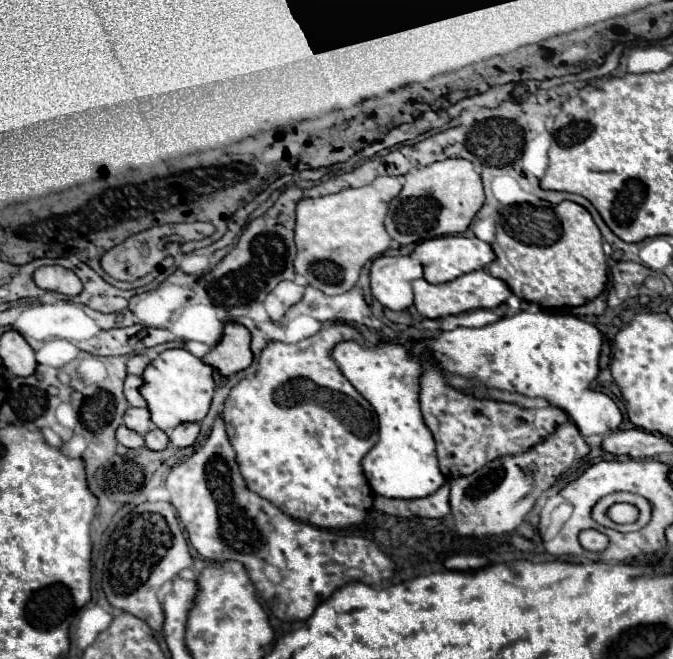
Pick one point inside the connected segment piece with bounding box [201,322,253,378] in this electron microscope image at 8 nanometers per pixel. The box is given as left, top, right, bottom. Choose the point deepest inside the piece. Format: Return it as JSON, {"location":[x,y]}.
{"location":[232,354]}

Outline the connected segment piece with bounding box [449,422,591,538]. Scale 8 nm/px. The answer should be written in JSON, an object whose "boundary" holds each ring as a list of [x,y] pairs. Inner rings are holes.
{"boundary":[[[565,422],[547,440],[533,446],[525,454],[495,458],[471,476],[453,478],[449,482],[449,504],[455,520],[455,532],[459,536],[473,538],[501,536],[513,532],[523,522],[527,512],[533,508],[535,500],[545,490],[549,490],[561,474],[565,474],[577,460],[585,458],[589,452],[591,448],[579,434],[579,430],[571,422]]]}

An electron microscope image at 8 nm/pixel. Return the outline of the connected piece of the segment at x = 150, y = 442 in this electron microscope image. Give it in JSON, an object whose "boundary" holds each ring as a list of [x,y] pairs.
{"boundary":[[[153,428],[151,432],[145,434],[145,444],[147,444],[147,448],[151,448],[151,450],[163,450],[163,448],[169,444],[169,438],[167,438],[167,434],[165,434],[163,430]]]}

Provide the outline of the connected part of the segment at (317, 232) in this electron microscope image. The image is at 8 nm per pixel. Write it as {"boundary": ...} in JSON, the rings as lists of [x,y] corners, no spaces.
{"boundary":[[[379,176],[363,188],[347,188],[339,194],[301,200],[295,218],[295,272],[327,296],[349,292],[357,284],[363,264],[391,246],[383,218],[389,210],[389,200],[399,192],[401,180],[397,176]]]}

